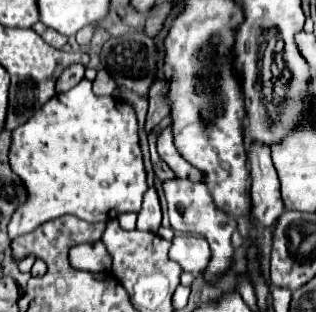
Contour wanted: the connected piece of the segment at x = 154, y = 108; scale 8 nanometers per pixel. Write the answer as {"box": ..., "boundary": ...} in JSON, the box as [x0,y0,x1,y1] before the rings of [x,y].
{"box":[144,81,170,133],"boundary":[[[156,81],[150,87],[150,93],[148,93],[148,113],[146,113],[146,123],[144,123],[146,133],[150,133],[164,117],[168,117],[170,109],[168,109],[168,103],[164,101],[164,89],[166,89],[164,81]]]}

